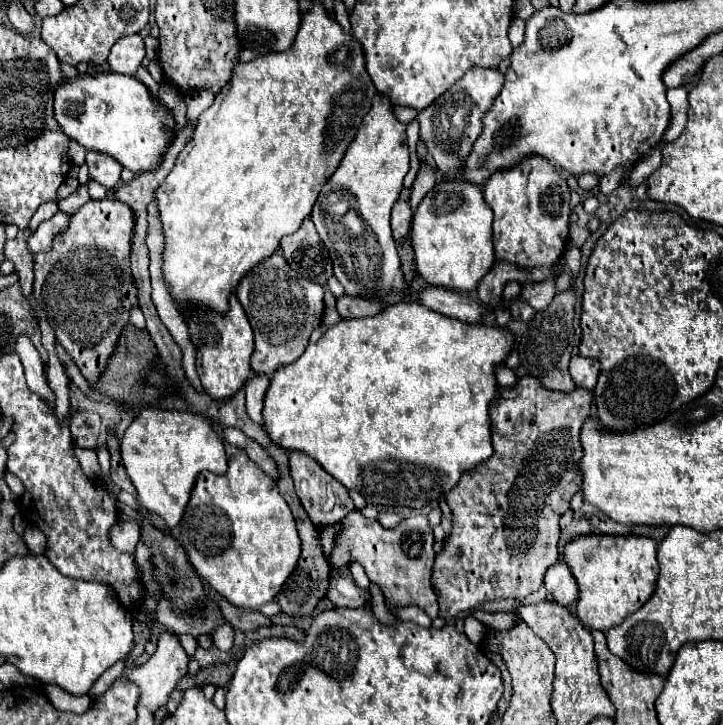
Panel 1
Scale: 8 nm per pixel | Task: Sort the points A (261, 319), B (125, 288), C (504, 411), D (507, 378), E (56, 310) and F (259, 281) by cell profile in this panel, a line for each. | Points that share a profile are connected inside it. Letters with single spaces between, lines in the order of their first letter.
A F
B E
C
D

